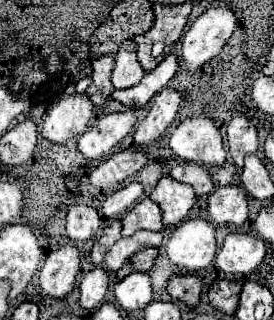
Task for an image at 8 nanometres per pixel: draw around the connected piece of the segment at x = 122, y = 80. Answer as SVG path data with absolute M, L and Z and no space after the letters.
M132 39L124 41L116 53L116 65L112 71L112 85L114 89L128 89L140 83L144 77L144 69L136 57L136 43Z

